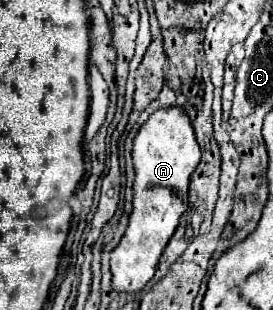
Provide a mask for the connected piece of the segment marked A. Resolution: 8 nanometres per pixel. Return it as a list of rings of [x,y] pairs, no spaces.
[[[181,108],[157,110],[133,140],[133,210],[127,230],[111,250],[111,288],[117,294],[139,292],[155,274],[157,262],[173,236],[187,204],[179,196],[187,196],[189,178],[201,158],[189,116]]]

